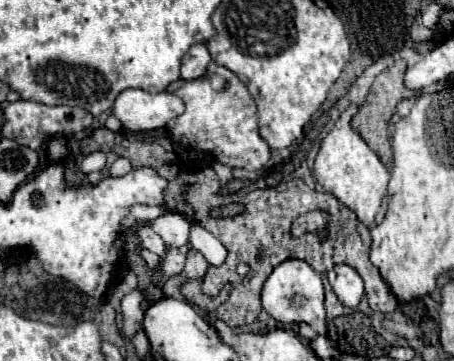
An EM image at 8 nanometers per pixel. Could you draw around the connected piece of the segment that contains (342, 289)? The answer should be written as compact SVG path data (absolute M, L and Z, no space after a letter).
M337 264L327 272L329 284L337 294L339 302L347 308L357 308L363 296L363 280L361 276L347 264Z

